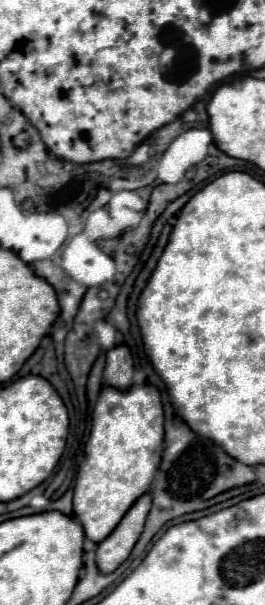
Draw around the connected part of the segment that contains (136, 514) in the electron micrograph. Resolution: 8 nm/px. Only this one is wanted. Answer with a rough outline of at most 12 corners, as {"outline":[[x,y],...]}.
{"outline":[[152,494],[132,504],[98,544],[96,564],[116,570],[144,530]]}

